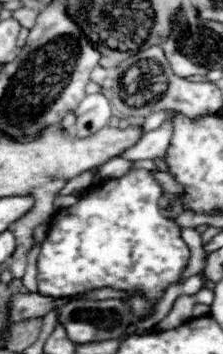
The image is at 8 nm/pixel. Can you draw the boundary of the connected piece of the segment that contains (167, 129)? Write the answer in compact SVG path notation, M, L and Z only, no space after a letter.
M165 121L159 129L143 135L133 147L129 147L129 151L123 151L119 157L127 159L127 161L136 161L133 165L137 163L137 159L155 159L155 157L163 159L163 157L165 157L165 151L167 151L167 145L169 145L169 139L171 139L171 129L173 129L173 127L171 127L171 121Z

